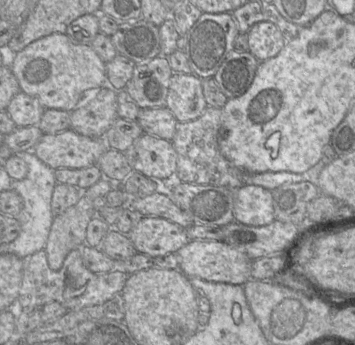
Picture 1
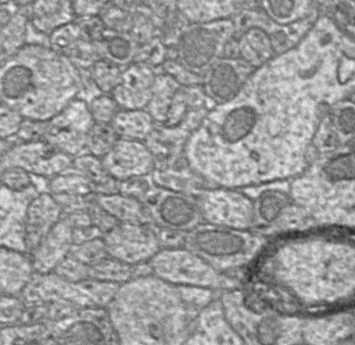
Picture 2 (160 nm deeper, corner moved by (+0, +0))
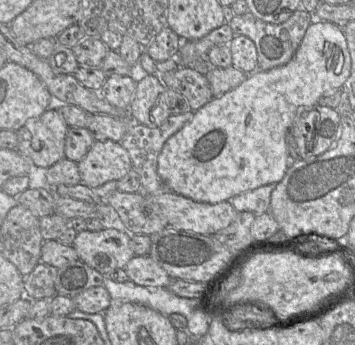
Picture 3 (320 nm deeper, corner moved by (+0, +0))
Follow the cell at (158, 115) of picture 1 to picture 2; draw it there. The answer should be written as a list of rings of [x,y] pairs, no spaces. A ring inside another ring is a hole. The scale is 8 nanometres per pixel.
[[[145,109],[121,110],[114,114],[110,125],[119,138],[143,141],[153,128],[155,120]]]

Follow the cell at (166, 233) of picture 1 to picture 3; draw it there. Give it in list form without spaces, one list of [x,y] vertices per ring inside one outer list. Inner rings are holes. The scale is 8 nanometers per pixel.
[[[114,227],[100,231],[79,231],[72,243],[79,260],[97,270],[108,274],[115,269],[124,269],[134,257],[131,248],[131,234]]]

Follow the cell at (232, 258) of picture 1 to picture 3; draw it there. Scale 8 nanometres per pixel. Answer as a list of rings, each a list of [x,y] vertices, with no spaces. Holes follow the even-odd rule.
[[[149,255],[134,256],[124,270],[130,281],[145,287],[166,287],[171,277]]]

